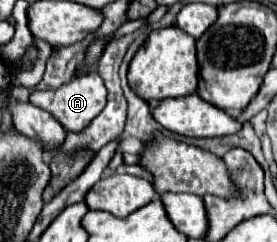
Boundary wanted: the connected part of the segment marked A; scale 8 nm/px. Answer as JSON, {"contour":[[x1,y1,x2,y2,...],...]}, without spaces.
{"contour":[[86,73,80,77,74,77,70,83,58,87,56,91,32,91,30,101,48,113,52,113,68,131,80,131,84,125,88,125,106,105,106,95,108,91,104,89,104,81,98,73]]}

